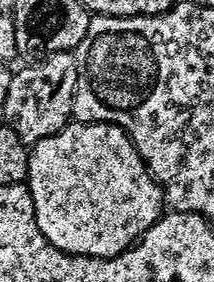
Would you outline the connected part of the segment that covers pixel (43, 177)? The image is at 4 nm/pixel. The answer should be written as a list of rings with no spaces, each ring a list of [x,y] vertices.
[[[70,122],[61,128],[55,134],[43,138],[39,143],[32,145],[29,150],[29,174],[27,177],[27,187],[33,205],[35,206],[35,218],[39,230],[44,236],[56,246],[59,251],[67,252],[70,256],[94,256],[100,260],[110,260],[111,257],[117,256],[121,252],[126,252],[140,240],[145,231],[160,220],[163,215],[163,197],[161,188],[157,181],[149,173],[148,166],[141,159],[140,154],[135,150],[131,138],[119,126],[114,124],[83,124],[80,122]]]

